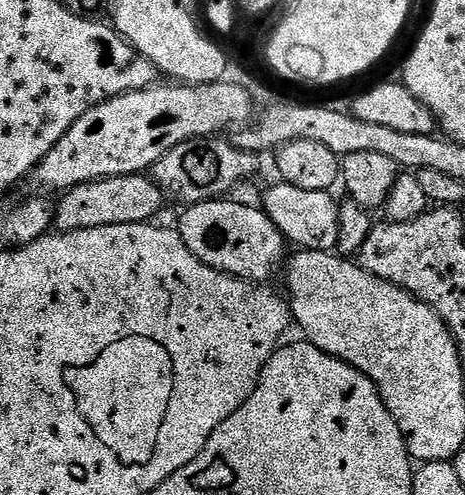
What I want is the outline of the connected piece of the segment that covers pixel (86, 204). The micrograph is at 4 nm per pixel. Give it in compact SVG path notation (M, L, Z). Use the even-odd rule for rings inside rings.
M141 173L117 175L81 183L66 190L53 209L53 225L58 232L85 231L89 227L142 225L150 222L163 209L165 194L150 176Z

